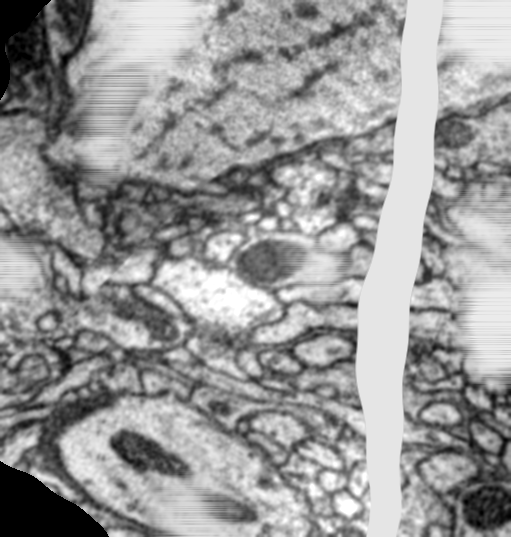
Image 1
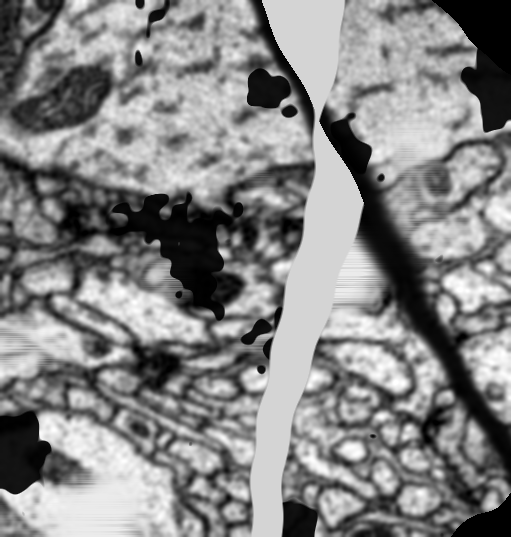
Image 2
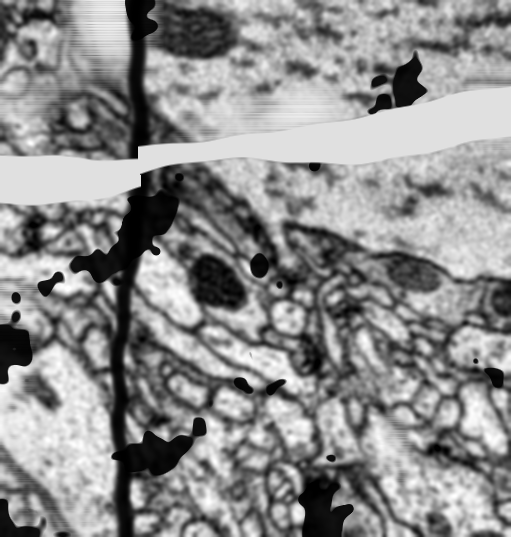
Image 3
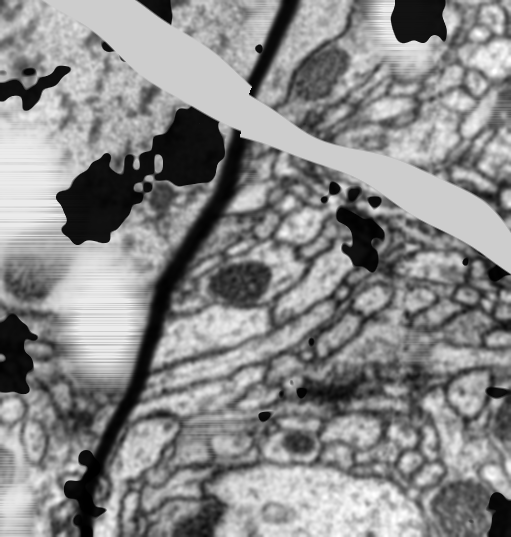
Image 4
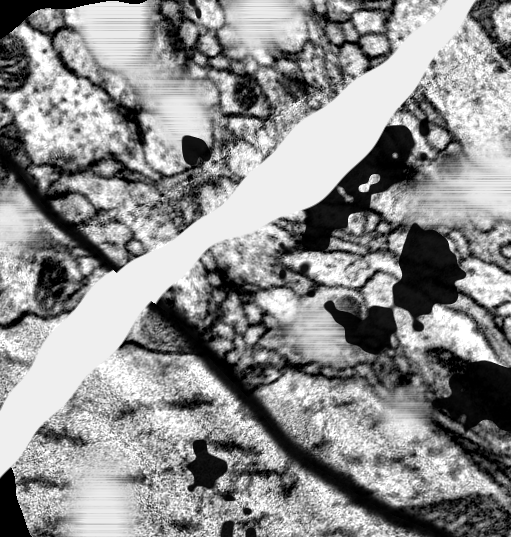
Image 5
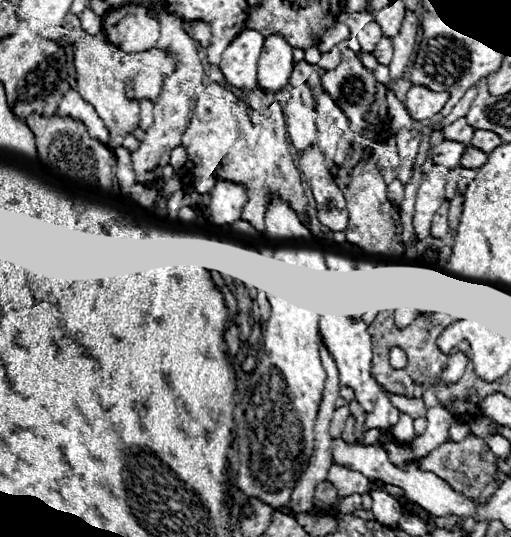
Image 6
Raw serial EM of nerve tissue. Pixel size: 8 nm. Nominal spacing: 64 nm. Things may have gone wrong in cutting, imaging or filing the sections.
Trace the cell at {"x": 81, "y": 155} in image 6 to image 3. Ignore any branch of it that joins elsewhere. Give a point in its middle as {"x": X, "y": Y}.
{"x": 428, "y": 292}

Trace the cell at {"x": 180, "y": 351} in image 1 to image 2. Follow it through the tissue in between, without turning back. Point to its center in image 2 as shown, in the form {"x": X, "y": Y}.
{"x": 123, "y": 381}

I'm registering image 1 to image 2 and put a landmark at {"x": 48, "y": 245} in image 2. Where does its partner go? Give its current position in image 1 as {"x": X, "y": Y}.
{"x": 97, "y": 254}

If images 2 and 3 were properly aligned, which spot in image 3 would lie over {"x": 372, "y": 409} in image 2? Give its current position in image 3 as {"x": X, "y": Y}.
{"x": 268, "y": 454}

